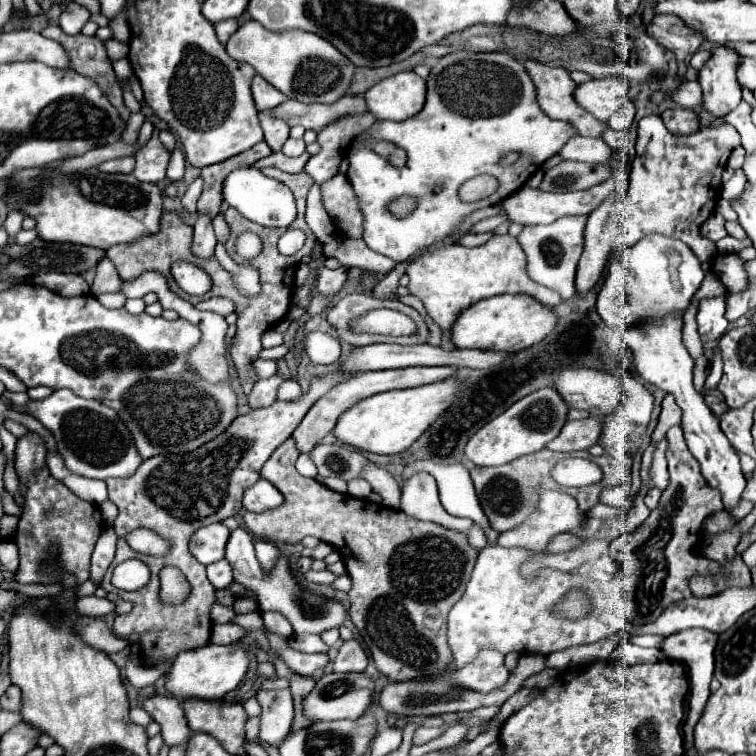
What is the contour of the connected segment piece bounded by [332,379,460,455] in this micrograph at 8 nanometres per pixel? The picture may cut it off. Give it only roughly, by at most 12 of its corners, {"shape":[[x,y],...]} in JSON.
{"shape":[[458,379],[376,393],[338,417],[340,443],[402,453],[458,395]]}

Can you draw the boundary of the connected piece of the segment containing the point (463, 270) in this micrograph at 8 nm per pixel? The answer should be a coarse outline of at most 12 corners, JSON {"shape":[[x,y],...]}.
{"shape":[[514,237],[444,243],[406,269],[408,291],[450,329],[468,305],[524,293],[546,307]]}

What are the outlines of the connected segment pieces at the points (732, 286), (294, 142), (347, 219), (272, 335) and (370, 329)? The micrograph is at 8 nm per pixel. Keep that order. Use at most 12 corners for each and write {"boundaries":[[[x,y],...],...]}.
{"boundaries":[[[718,255],[714,273],[728,291],[746,287],[744,261]],[[292,139],[284,143],[282,153],[298,157],[306,145],[302,139]],[[346,175],[322,183],[322,201],[348,237],[362,235],[362,213]],[[275,329],[265,331],[261,337],[264,349],[281,345],[283,334]],[[376,309],[352,325],[360,333],[410,335],[410,317]]]}

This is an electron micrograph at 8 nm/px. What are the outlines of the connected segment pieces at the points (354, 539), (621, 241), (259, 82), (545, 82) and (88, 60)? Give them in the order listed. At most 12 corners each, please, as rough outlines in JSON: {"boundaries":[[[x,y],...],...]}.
{"boundaries":[[[294,467],[246,511],[268,541],[340,551],[350,619],[390,681],[452,661],[446,615],[478,553],[466,535],[344,497]],[[638,121],[628,195],[614,203],[612,257],[646,233],[700,235],[740,145],[724,123],[670,133]],[[260,75],[252,79],[252,97],[260,111],[288,97]],[[524,61],[550,119],[570,121],[578,135],[600,137],[608,125],[574,99],[564,67]],[[60,27],[42,35],[64,45],[74,71],[94,79],[128,123],[130,111],[104,41]]]}

